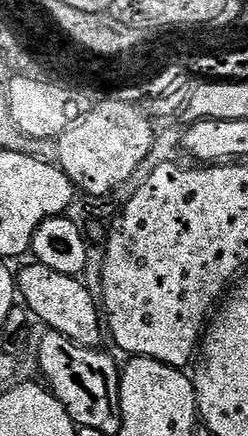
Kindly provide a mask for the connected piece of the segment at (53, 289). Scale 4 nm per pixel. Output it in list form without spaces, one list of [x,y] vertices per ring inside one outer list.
[[[37,262],[30,264],[16,278],[19,295],[29,311],[39,321],[41,319],[48,330],[56,330],[88,349],[99,347],[104,337],[104,322],[98,300],[89,292],[87,285],[71,274],[55,272]]]

